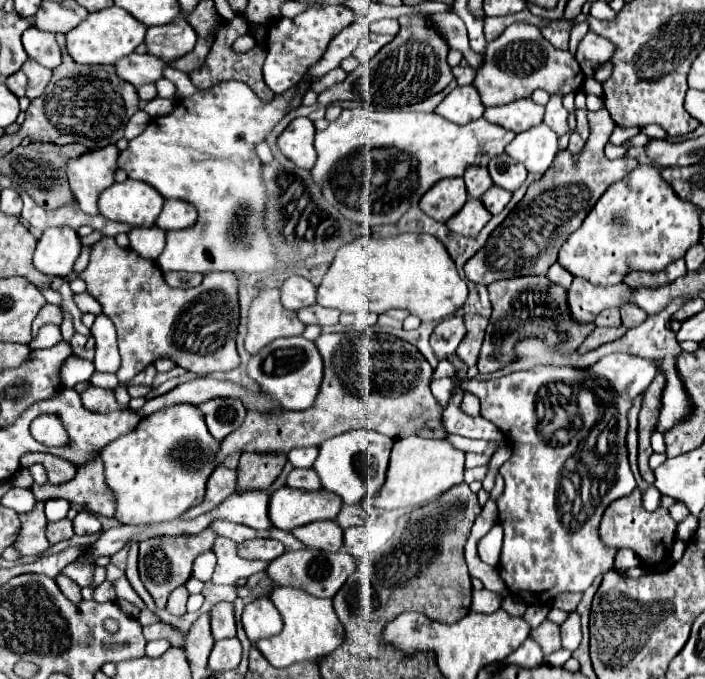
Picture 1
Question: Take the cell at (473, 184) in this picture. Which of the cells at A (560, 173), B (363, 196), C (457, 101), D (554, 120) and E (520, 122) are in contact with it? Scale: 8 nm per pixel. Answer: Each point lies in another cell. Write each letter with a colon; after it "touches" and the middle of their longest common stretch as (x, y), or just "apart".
A: apart
B: touches (471, 165)
C: apart
D: apart
E: apart

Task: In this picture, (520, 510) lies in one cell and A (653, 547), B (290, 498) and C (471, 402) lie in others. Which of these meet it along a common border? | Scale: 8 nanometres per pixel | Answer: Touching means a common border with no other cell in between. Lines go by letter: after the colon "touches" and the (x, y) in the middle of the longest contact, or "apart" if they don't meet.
A: touches (601, 517)
B: apart
C: touches (477, 398)

